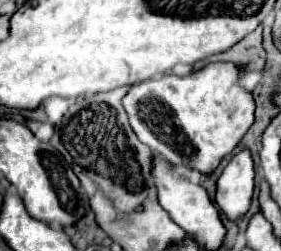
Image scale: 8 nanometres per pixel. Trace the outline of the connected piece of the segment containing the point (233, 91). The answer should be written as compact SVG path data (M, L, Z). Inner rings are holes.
M214 62L214 64L208 64L206 68L202 68L200 72L190 74L190 76L172 76L172 74L170 74L170 76L164 76L164 78L158 78L158 80L140 82L140 84L136 84L136 86L130 88L130 92L126 94L126 100L124 100L124 102L126 102L128 118L130 118L130 126L132 126L132 130L136 132L138 140L140 140L142 144L146 144L150 150L162 154L166 160L170 160L170 162L174 162L174 164L184 164L184 166L188 166L188 168L192 168L192 170L198 170L200 174L210 176L210 174L220 166L222 158L228 156L228 154L240 144L242 136L248 132L248 128L250 128L252 122L254 122L254 100L252 100L252 96L250 96L246 90L242 90L242 88L238 86L238 78L240 78L240 72L238 72L238 66L236 66L236 64L230 64L230 62Z

